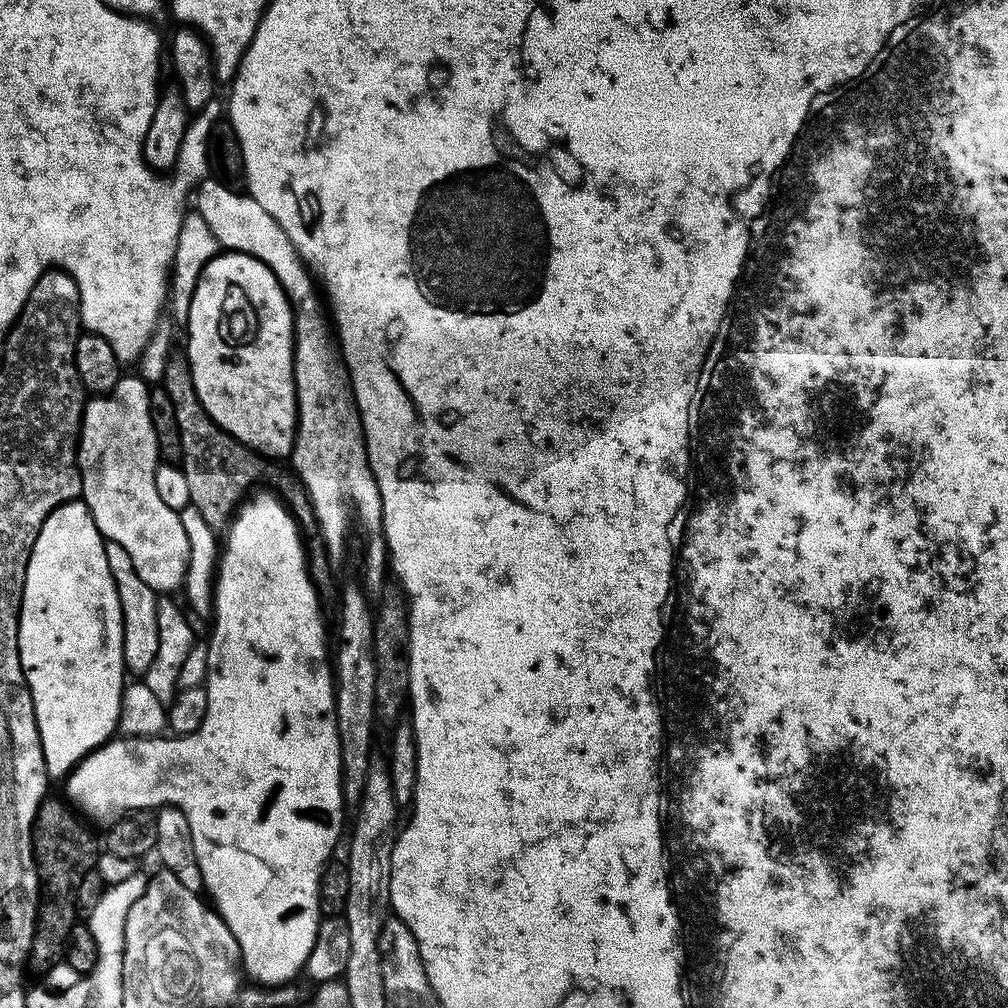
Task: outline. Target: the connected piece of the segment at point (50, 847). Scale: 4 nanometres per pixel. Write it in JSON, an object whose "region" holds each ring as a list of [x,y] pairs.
{"region":[[[52,794],[45,795],[36,811],[36,821],[32,824],[32,853],[40,897],[36,905],[36,922],[32,926],[32,942],[28,945],[26,964],[37,974],[43,974],[61,963],[66,938],[70,930],[77,927],[76,892],[82,882],[86,882],[86,878],[95,873],[98,859],[95,838],[80,825],[81,817],[75,811],[68,812],[69,805],[63,799],[60,800],[55,800]]]}

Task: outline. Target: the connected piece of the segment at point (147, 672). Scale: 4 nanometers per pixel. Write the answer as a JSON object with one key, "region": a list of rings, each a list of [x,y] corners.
{"region":[[[119,546],[112,549],[114,570],[118,574],[118,586],[122,586],[122,598],[126,610],[128,633],[126,634],[126,662],[124,667],[129,677],[140,682],[151,681],[154,666],[158,666],[158,658],[162,655],[165,642],[165,631],[162,630],[162,618],[166,607],[165,597],[158,595],[154,586],[142,578],[142,570],[132,561],[130,550]]]}

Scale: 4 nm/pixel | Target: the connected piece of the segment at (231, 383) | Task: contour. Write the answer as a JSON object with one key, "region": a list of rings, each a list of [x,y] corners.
{"region":[[[223,247],[213,250],[200,271],[198,290],[186,320],[193,384],[202,405],[242,442],[267,456],[292,460],[298,451],[298,430],[303,421],[301,386],[297,378],[298,327],[294,304],[274,269],[247,250]]]}

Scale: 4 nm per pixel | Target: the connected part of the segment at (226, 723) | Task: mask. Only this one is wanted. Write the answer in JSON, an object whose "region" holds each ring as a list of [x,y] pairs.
{"region":[[[264,520],[257,528],[252,528],[240,540],[240,549],[236,552],[236,573],[232,576],[232,593],[228,596],[228,617],[224,620],[224,629],[220,632],[220,640],[215,641],[216,645],[216,661],[214,662],[214,678],[212,679],[212,687],[210,689],[212,694],[212,705],[210,706],[210,718],[206,718],[206,726],[202,726],[202,730],[198,730],[198,734],[193,736],[186,736],[183,738],[167,738],[163,740],[163,735],[157,734],[154,736],[143,736],[142,734],[130,734],[129,732],[123,734],[113,734],[106,740],[101,740],[100,743],[95,744],[93,748],[83,752],[81,756],[75,757],[71,761],[72,766],[64,774],[64,792],[63,795],[67,797],[75,807],[79,809],[85,817],[96,816],[96,820],[100,824],[108,824],[112,826],[117,823],[118,815],[116,816],[116,788],[144,788],[143,803],[148,806],[155,805],[158,798],[171,798],[176,800],[182,806],[186,806],[186,814],[190,814],[190,826],[194,834],[194,854],[198,858],[198,868],[200,870],[201,887],[204,893],[205,903],[208,905],[209,912],[221,925],[222,923],[228,927],[228,932],[232,935],[232,940],[236,943],[236,948],[240,951],[240,956],[244,959],[244,976],[246,978],[246,986],[251,989],[262,990],[265,993],[275,993],[277,990],[289,989],[291,987],[300,988],[303,981],[307,981],[309,961],[313,956],[313,952],[317,946],[317,940],[320,937],[321,927],[326,917],[326,901],[324,898],[324,874],[328,871],[329,864],[334,859],[335,844],[339,842],[340,835],[344,832],[344,810],[346,811],[346,803],[343,794],[343,746],[342,738],[339,736],[338,714],[336,713],[336,691],[337,681],[334,679],[333,669],[328,669],[328,648],[324,645],[324,624],[322,619],[321,604],[318,599],[317,590],[313,585],[313,580],[310,575],[310,569],[306,563],[306,548],[298,537],[292,533],[292,528],[288,524],[283,524],[280,520]]]}

